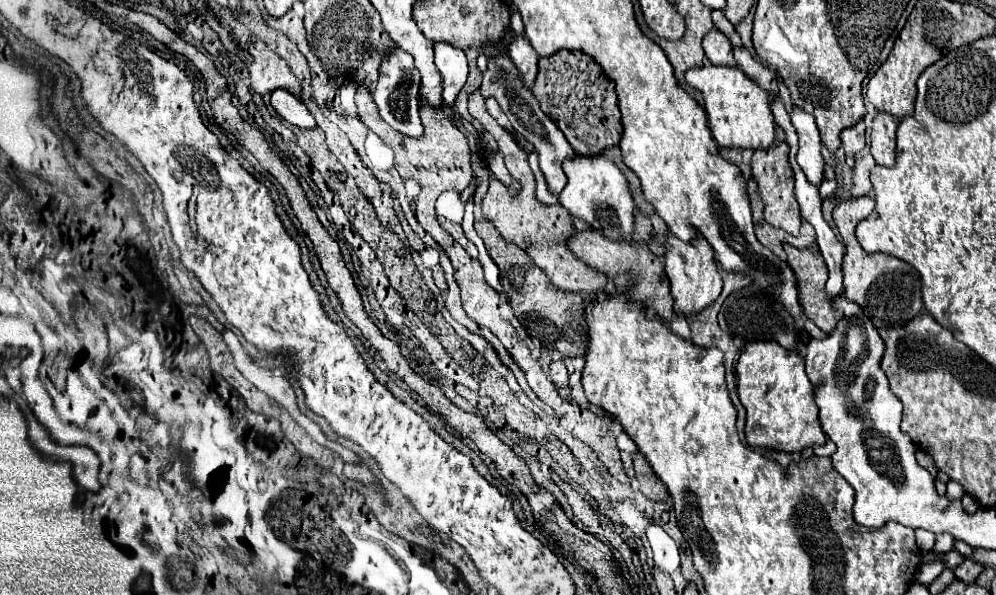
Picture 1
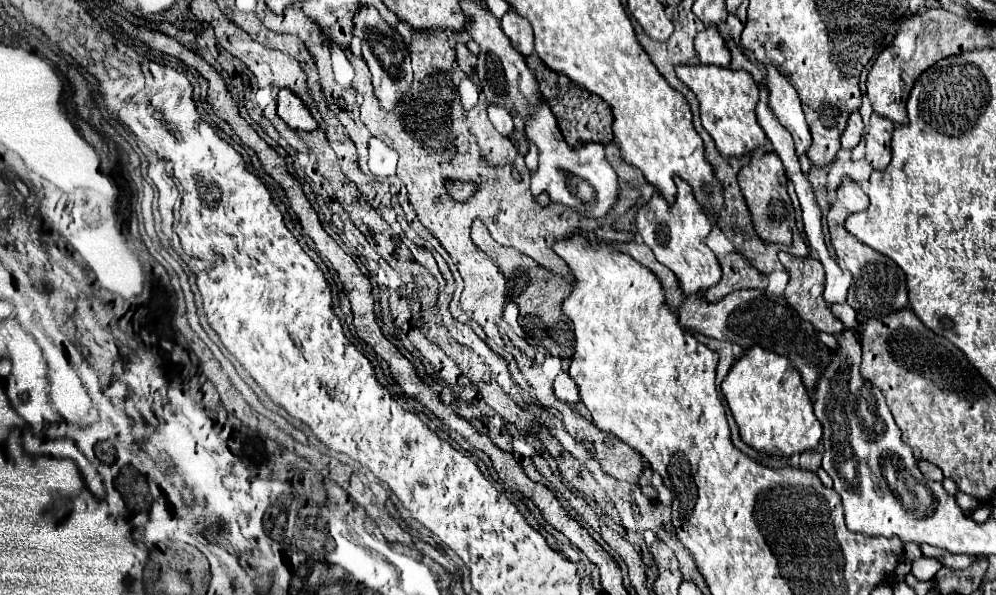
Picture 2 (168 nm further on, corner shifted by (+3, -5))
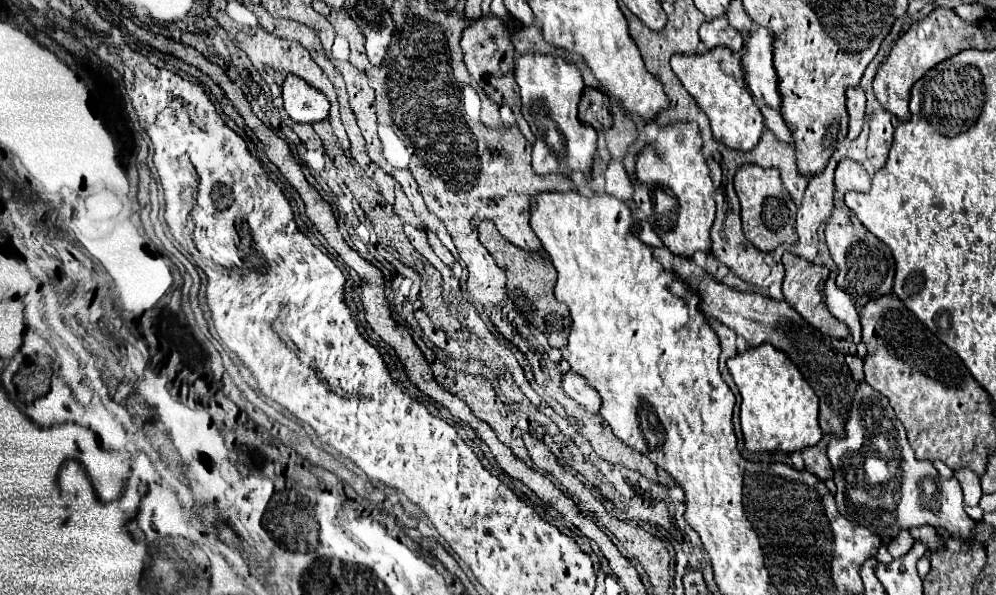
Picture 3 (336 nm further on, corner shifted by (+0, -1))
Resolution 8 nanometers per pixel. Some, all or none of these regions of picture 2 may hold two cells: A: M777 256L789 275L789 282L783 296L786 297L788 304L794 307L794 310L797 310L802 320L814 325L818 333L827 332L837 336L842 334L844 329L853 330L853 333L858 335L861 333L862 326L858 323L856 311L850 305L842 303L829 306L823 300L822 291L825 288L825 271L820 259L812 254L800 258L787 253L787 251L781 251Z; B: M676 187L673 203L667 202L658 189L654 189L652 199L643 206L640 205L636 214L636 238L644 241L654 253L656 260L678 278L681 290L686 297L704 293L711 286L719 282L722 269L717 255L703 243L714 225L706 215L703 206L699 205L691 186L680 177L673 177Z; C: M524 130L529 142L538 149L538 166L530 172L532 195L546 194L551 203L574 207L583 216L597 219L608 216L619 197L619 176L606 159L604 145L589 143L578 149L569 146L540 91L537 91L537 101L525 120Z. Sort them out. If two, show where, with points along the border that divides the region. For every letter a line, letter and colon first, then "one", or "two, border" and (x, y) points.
A: two, border (831, 306), (831, 311), (845, 328)
B: one
C: one

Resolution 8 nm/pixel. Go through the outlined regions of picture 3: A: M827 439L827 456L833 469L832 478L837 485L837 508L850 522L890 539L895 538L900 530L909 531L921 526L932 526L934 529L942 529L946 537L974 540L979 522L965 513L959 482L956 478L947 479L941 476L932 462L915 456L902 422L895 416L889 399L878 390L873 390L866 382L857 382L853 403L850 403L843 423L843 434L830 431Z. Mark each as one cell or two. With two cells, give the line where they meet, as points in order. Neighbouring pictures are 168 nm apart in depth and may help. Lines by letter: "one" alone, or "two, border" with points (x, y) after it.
A: one

